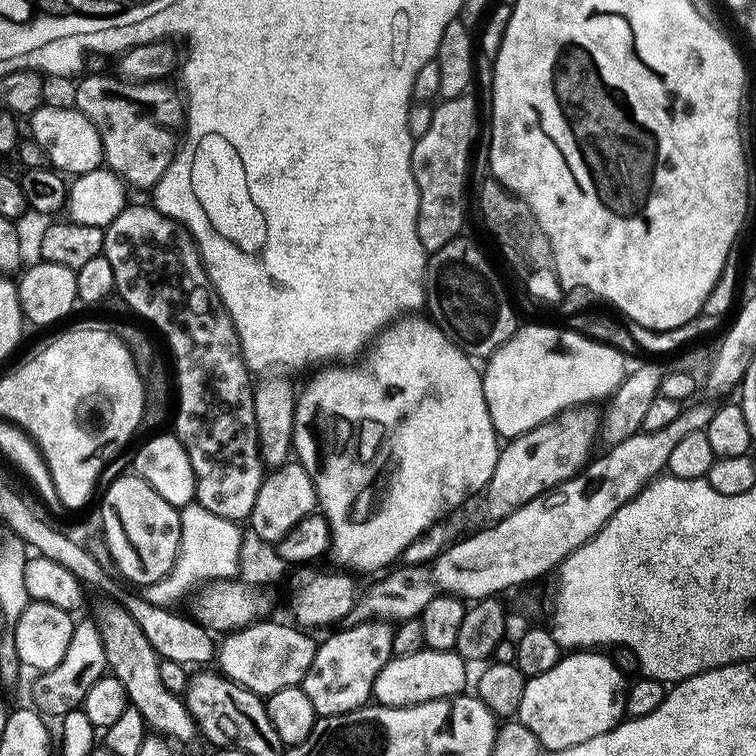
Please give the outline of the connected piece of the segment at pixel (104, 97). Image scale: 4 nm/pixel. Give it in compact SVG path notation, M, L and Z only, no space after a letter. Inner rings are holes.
M116 74L87 76L79 81L81 84L76 88L74 104L81 114L90 118L90 122L102 138L104 164L113 172L117 172L133 189L134 187L155 189L182 144L182 129L186 124L186 104L181 93L167 88L167 83L164 82L125 82Z

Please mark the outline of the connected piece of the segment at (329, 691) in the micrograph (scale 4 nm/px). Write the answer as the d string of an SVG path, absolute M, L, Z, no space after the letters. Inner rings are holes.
M367 620L364 624L349 623L348 628L317 643L314 662L306 670L302 687L317 717L341 716L363 708L373 699L372 687L386 662L392 659L393 625L383 620Z

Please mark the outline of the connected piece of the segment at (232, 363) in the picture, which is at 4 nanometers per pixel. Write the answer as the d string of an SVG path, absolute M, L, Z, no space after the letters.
M133 203L131 206L124 208L118 218L104 228L104 251L103 255L110 262L110 270L114 270L114 282L116 283L115 291L120 292L120 296L141 316L141 321L149 320L154 327L160 328L162 335L168 339L168 344L172 347L172 356L176 359L176 372L174 368L174 388L180 391L180 409L175 409L174 420L176 416L176 428L174 435L182 442L186 454L190 454L190 462L194 466L196 475L196 498L195 503L199 507L210 510L210 514L218 514L227 520L237 522L247 521L250 510L254 510L254 498L258 498L258 486L264 481L266 475L266 465L263 457L260 456L260 434L256 429L256 415L254 414L254 387L253 377L250 375L250 369L247 362L244 361L244 354L240 351L240 339L236 333L236 327L230 314L224 309L224 304L220 300L220 295L212 287L208 272L204 268L204 260L200 257L200 248L196 244L192 233L179 224L178 221L170 219L169 216L163 216L154 206L148 208L144 204Z

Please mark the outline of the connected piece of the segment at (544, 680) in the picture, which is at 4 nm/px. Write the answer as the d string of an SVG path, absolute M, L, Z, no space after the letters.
M576 650L561 655L554 670L527 677L522 690L518 718L538 738L541 749L559 754L570 746L590 742L598 734L606 734L625 719L625 673L614 666L611 655L599 656L596 650Z

